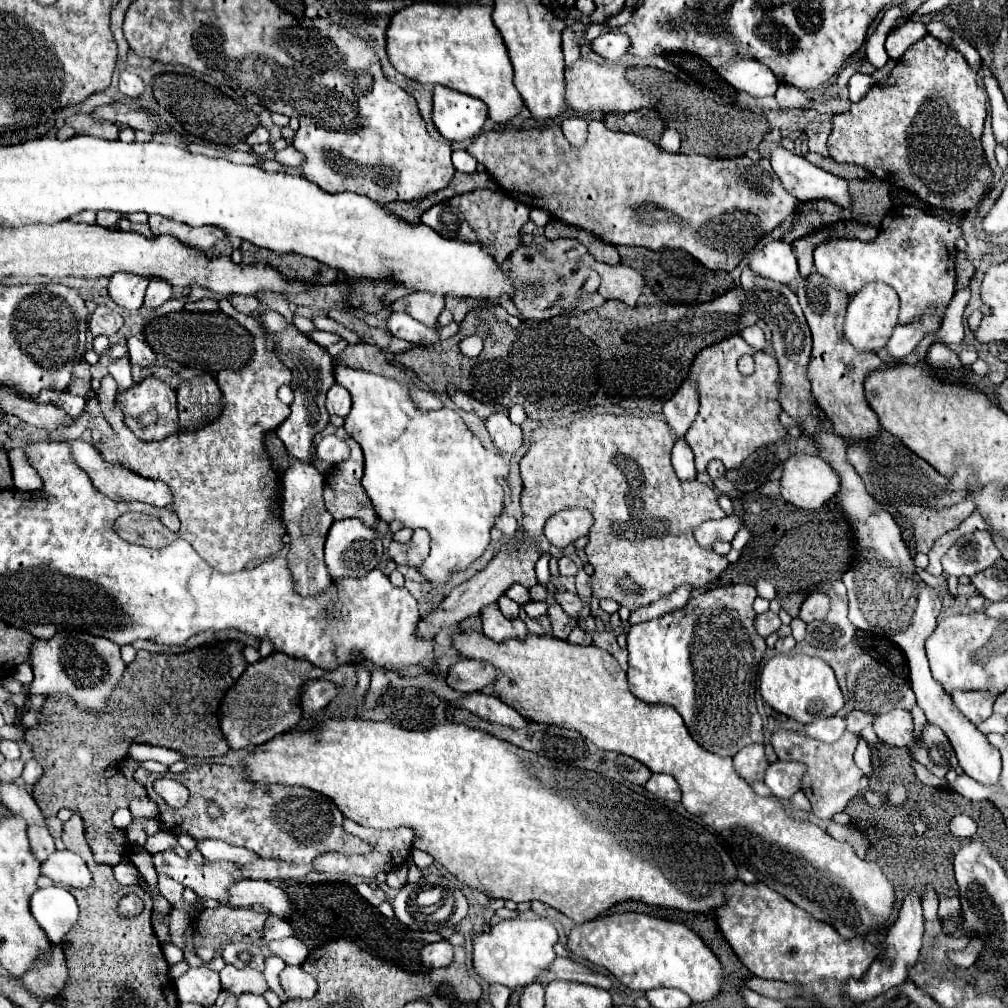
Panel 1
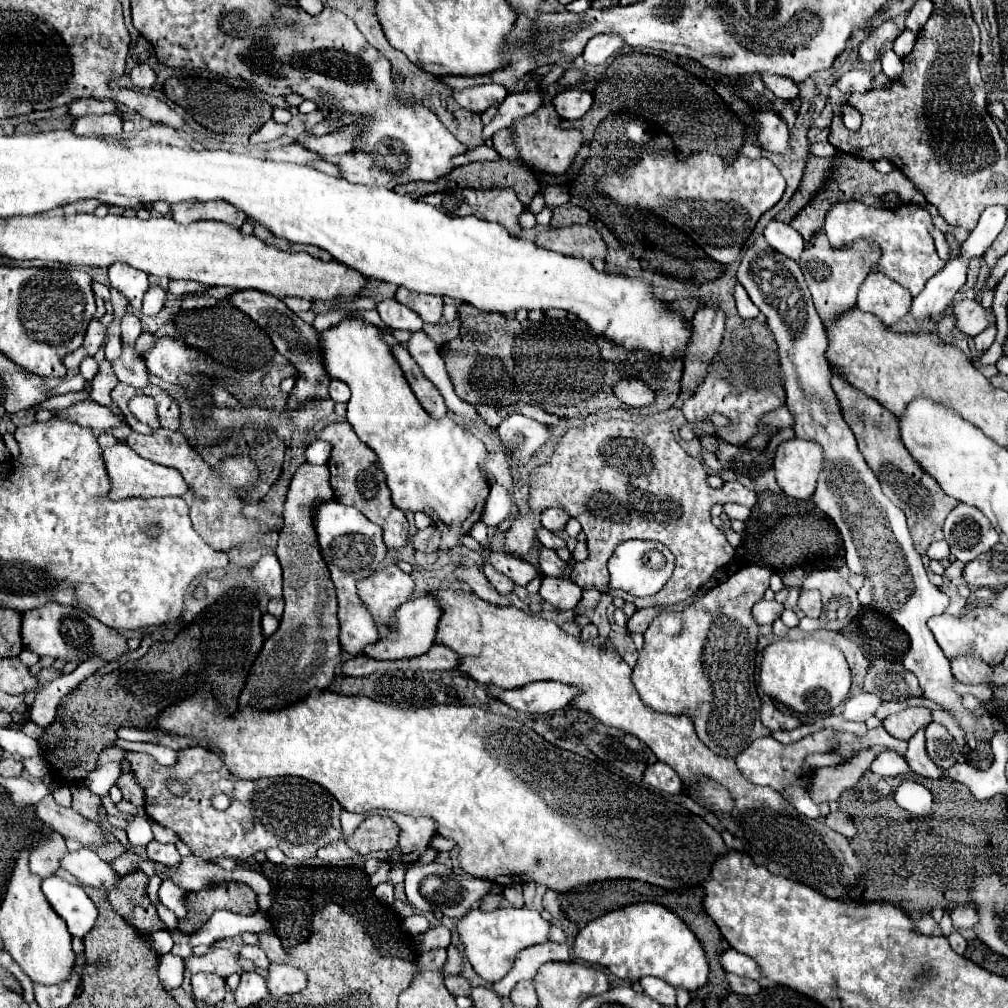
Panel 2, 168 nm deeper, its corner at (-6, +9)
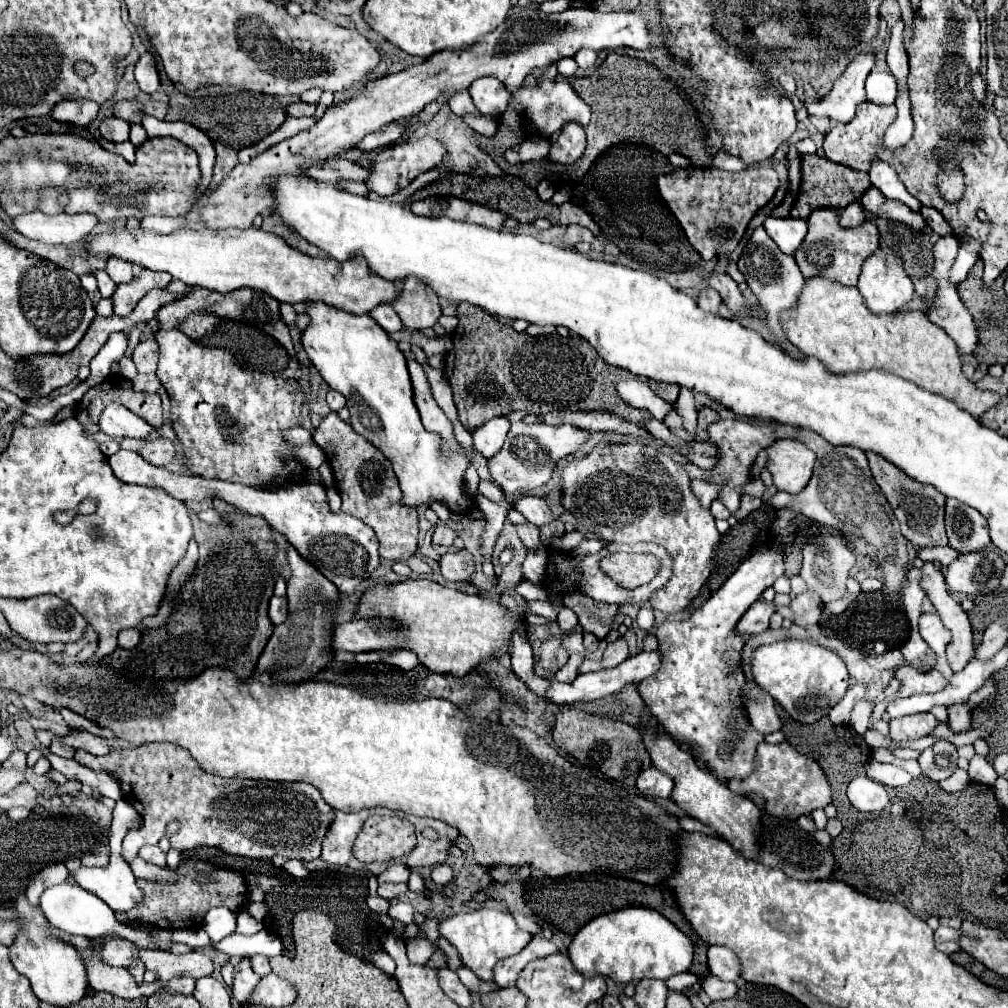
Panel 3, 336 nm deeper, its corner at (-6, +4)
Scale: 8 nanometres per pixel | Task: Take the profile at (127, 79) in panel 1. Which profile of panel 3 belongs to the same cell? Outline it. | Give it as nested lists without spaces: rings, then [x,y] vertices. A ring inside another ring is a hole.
[[[143,54],[139,58],[139,62],[135,64],[135,80],[143,92],[147,92],[147,94],[157,92],[159,76],[157,76],[157,68],[155,68],[151,54]]]

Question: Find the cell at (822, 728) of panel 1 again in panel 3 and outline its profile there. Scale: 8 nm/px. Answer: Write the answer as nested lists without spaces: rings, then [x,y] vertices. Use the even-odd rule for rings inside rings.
[[[867,700],[857,702],[855,708],[853,708],[853,712],[851,712],[849,726],[851,726],[853,730],[857,730],[857,734],[865,734],[871,714],[873,714],[873,704],[871,704],[871,702],[867,702]]]

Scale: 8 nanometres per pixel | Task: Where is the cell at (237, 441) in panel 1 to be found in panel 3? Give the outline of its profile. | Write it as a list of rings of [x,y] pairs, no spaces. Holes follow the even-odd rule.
[[[151,438],[151,440],[143,440],[139,454],[153,466],[165,466],[175,460],[177,450],[175,444],[167,438]]]

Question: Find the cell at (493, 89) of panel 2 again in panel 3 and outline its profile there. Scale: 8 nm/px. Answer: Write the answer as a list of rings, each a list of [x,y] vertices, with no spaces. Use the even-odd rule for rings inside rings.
[[[491,76],[475,80],[469,88],[469,94],[473,98],[475,108],[485,116],[495,116],[497,118],[507,108],[509,94],[507,94],[505,86],[499,80],[491,78]]]

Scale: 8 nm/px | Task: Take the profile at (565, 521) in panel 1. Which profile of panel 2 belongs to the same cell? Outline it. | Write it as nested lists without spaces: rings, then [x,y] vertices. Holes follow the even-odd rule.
[[[545,509],[541,513],[541,525],[547,527],[549,531],[563,529],[567,521],[569,521],[569,513],[567,511],[561,511],[561,509]]]

